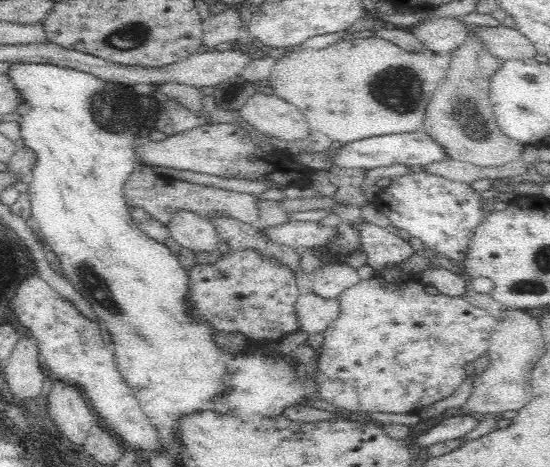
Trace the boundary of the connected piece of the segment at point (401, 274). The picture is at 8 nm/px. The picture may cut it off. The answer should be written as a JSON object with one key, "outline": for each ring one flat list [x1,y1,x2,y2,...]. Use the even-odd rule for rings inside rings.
{"outline":[[366,219,359,225,359,232,367,264,374,268,374,274,339,294,340,314,321,332,324,340,317,350,318,368,313,379,319,384,317,391,321,400,350,414,412,414,453,394,467,376,466,364,488,350,497,320,461,296,426,293,416,274,405,272,399,266,415,252,408,241]]}

